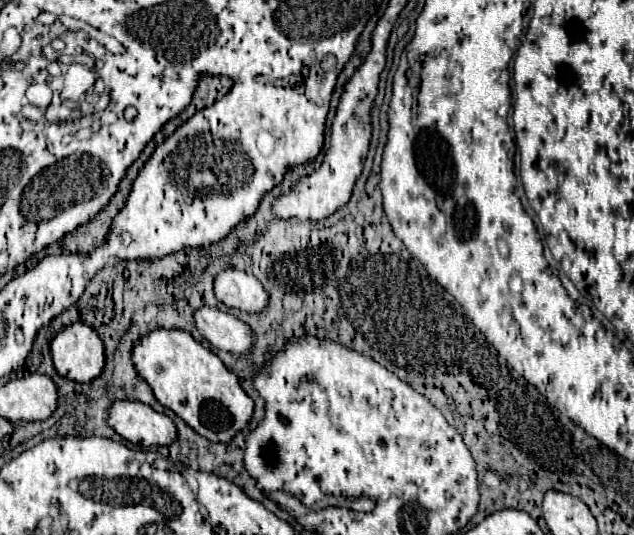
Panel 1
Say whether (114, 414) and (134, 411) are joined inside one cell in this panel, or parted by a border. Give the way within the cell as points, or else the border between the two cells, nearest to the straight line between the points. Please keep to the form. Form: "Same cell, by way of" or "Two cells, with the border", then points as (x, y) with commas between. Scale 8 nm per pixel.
Same cell, by way of (124, 413)

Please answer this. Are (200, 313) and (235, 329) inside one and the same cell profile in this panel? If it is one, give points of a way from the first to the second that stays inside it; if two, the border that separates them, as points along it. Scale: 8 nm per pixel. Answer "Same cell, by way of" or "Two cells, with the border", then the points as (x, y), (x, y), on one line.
Same cell, by way of (218, 323)

